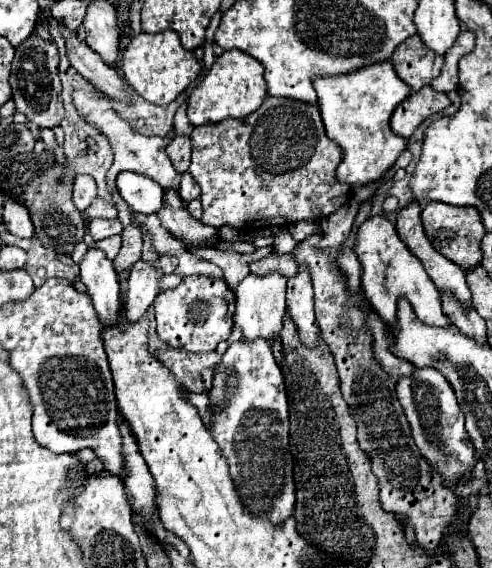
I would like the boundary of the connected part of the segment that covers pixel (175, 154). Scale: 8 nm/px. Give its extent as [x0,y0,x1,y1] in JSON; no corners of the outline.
[167,135,191,173]

